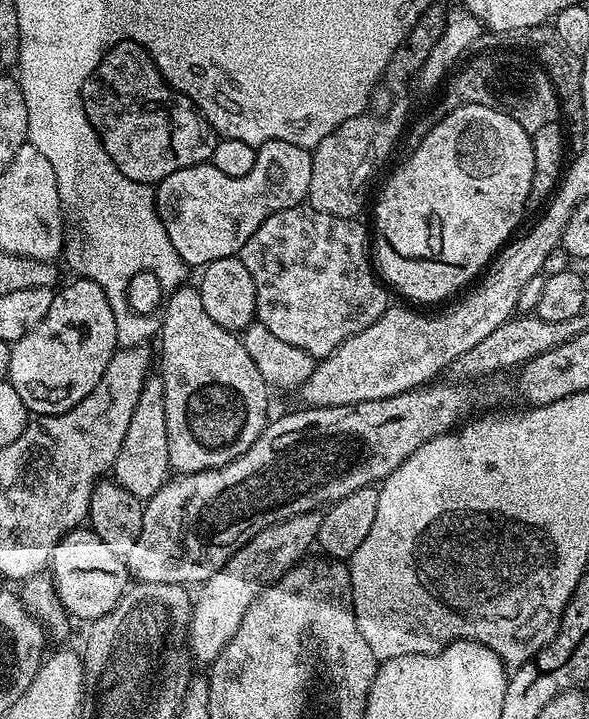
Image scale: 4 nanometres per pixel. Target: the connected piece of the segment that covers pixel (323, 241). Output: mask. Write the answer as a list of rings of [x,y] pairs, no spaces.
[[[297,206],[282,210],[280,213],[271,214],[270,217],[262,222],[258,230],[254,231],[254,234],[250,236],[239,252],[240,261],[246,266],[246,270],[250,270],[250,278],[254,278],[256,320],[260,321],[262,326],[270,330],[270,333],[274,334],[275,337],[282,338],[284,342],[308,352],[309,355],[315,358],[329,356],[335,348],[342,346],[342,342],[346,342],[346,338],[366,330],[366,326],[374,326],[374,322],[378,322],[378,318],[382,318],[382,314],[390,307],[389,293],[386,291],[385,285],[378,279],[377,273],[374,271],[373,261],[370,259],[369,229],[367,232],[359,224],[360,222],[356,218],[347,220],[346,218],[338,218],[334,214],[322,214],[322,210],[314,210],[307,206]]]

